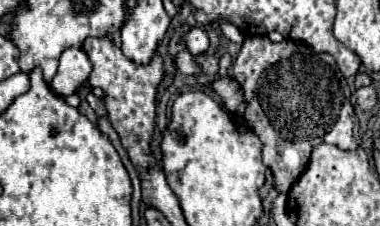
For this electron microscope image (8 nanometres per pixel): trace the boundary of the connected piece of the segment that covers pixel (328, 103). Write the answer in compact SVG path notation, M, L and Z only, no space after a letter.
M266 35L246 37L234 61L234 79L240 83L244 91L244 99L246 99L244 119L248 127L264 143L262 161L272 171L274 187L278 193L286 195L292 189L292 185L298 181L302 171L308 167L312 151L320 143L330 143L346 151L358 149L360 146L359 122L354 118L356 115L350 103L350 89L336 61L328 53L314 53L308 45L290 39L284 39L282 43L272 43Z

